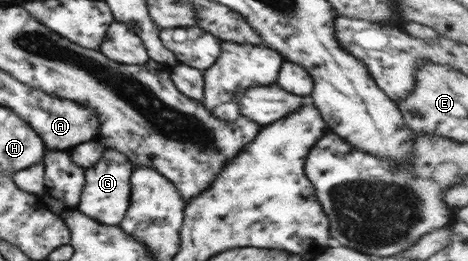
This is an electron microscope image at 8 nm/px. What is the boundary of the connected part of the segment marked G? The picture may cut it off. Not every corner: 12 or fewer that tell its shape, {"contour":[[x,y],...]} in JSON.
{"contour":[[107,148],[85,168],[77,210],[118,226],[130,207],[133,163]]}

